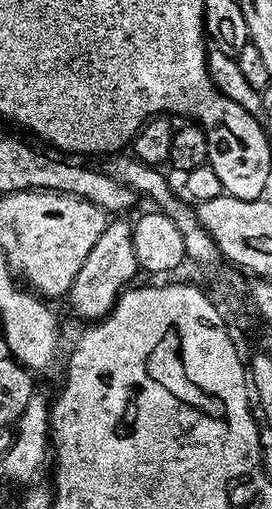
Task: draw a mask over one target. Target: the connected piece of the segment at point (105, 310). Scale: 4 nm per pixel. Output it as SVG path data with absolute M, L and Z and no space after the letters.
M128 218L109 219L106 230L94 242L86 262L82 262L82 270L78 270L78 278L74 278L72 288L68 292L67 303L72 303L72 308L81 316L84 322L99 322L108 315L120 299L121 292L133 283L132 280L138 273L134 242L132 241L133 221Z

